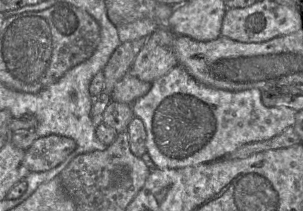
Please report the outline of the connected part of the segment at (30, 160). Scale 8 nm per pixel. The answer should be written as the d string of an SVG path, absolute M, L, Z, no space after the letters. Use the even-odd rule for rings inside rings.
M59 135L39 137L25 150L24 162L30 173L45 172L64 162L75 149L76 143L71 138Z

